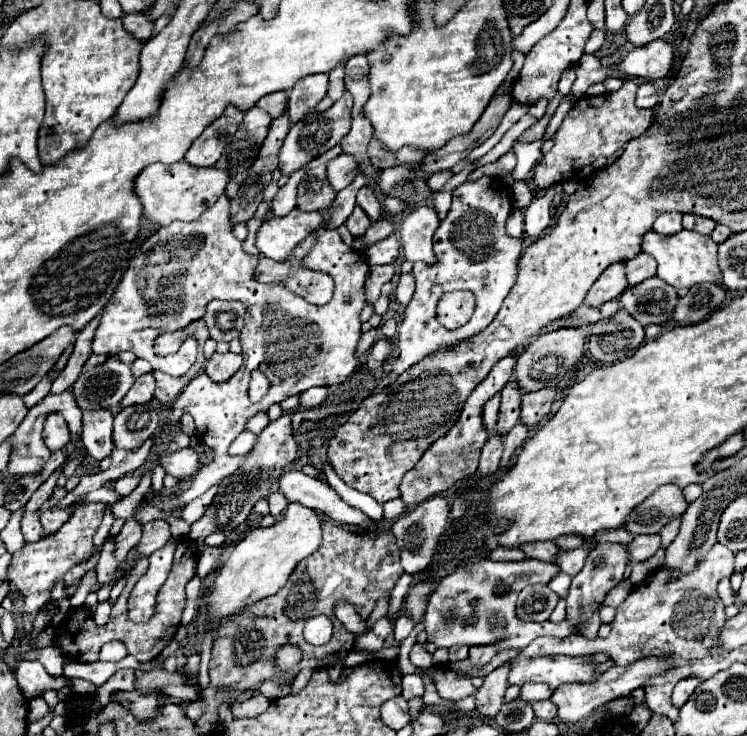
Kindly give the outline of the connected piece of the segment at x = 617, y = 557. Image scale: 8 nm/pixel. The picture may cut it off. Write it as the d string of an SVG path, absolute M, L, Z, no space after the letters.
M604 543L604 545L596 545L596 549L590 553L590 557L586 559L584 569L572 579L570 585L570 593L566 597L566 605L568 605L568 623L572 627L578 627L582 623L586 623L604 603L606 595L610 593L610 589L614 589L622 579L624 579L624 571L626 571L626 559L628 559L628 551L624 545L618 543Z

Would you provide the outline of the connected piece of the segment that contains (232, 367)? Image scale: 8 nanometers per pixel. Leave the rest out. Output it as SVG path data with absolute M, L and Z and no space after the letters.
M214 353L208 361L206 361L206 375L216 381L228 381L238 369L242 367L242 355L234 355L234 353Z

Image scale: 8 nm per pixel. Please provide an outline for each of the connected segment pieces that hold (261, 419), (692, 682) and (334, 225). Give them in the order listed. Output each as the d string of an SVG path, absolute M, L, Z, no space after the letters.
M262 411L262 413L256 413L250 421L248 421L248 425L246 425L246 431L250 431L250 433L260 433L262 429L266 427L270 423L270 419L268 419L268 415Z
M694 677L680 681L680 683L674 687L674 693L672 693L672 705L674 705L674 707L682 707L682 705L688 701L688 697L694 693L696 687L698 687L698 679L694 679Z
M358 175L346 189L338 191L336 199L330 205L330 219L326 223L328 229L338 229L340 225L344 225L344 221L350 217L352 209L356 207L356 193L366 185L364 175Z

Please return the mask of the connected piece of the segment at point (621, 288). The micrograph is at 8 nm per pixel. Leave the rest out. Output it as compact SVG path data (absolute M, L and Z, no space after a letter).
M612 263L600 277L598 281L592 285L592 289L588 291L584 303L598 307L606 301L612 301L616 297L620 297L624 291L628 289L628 281L626 281L626 271L624 271L624 263Z

